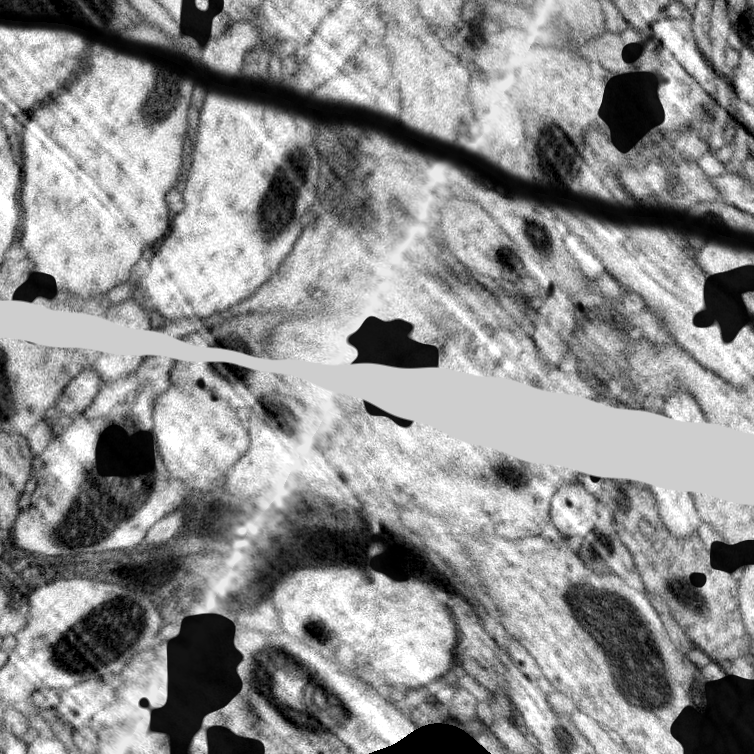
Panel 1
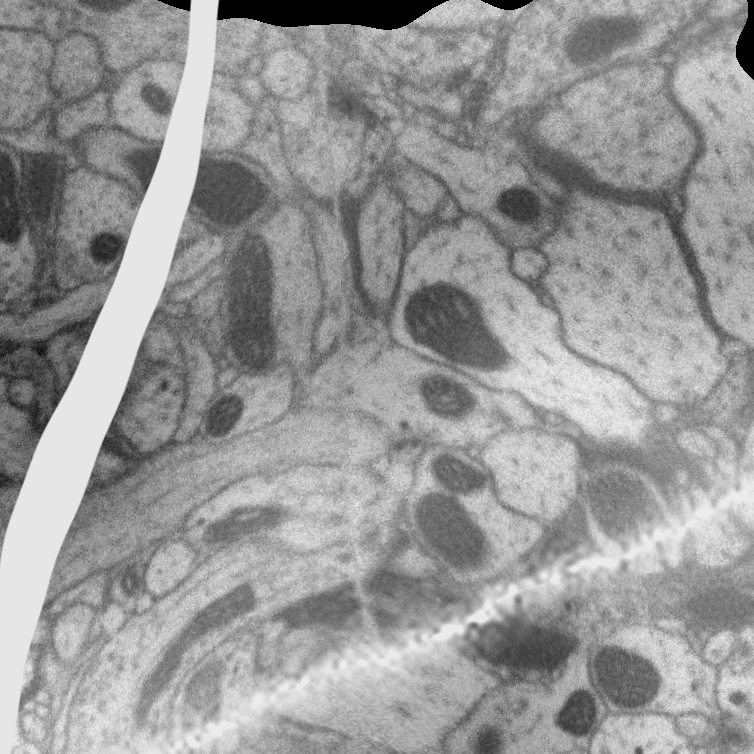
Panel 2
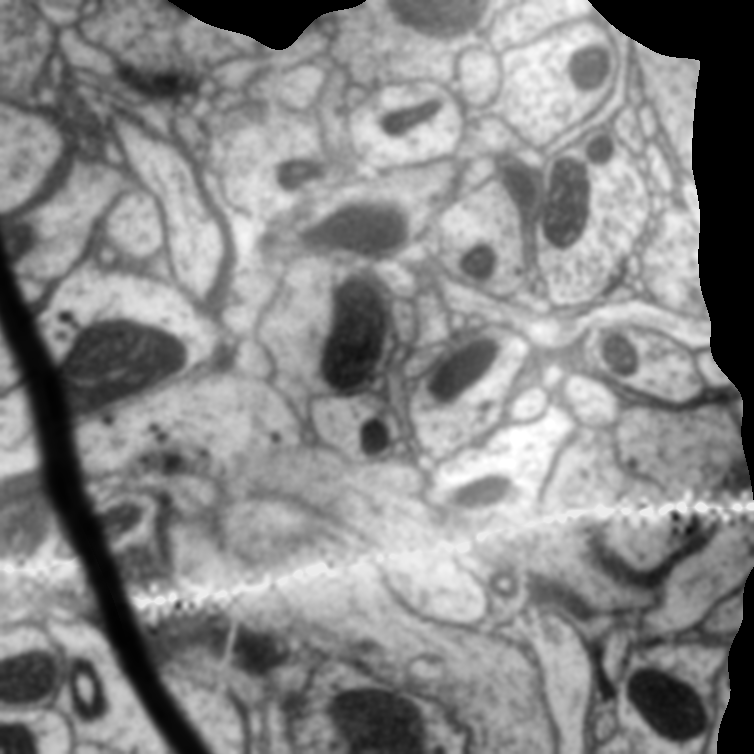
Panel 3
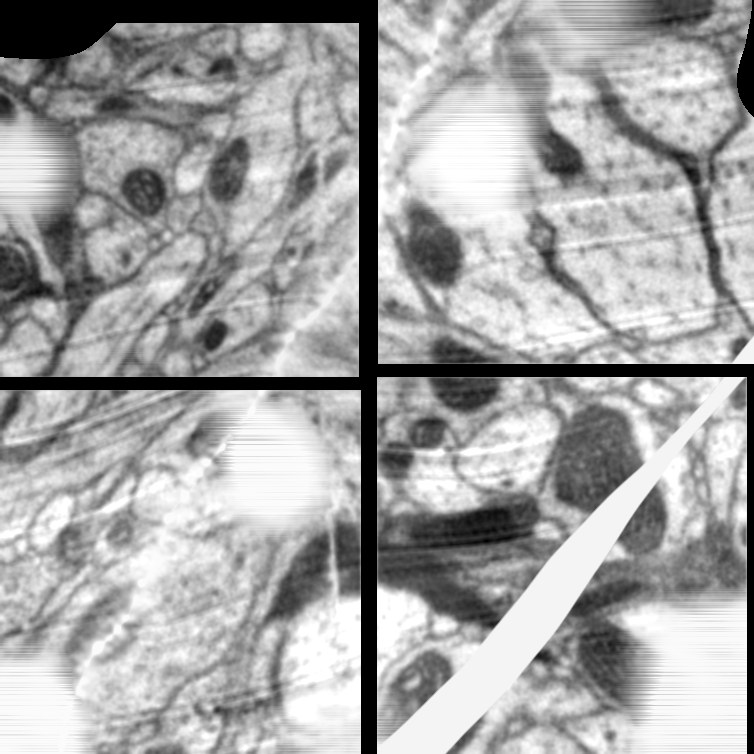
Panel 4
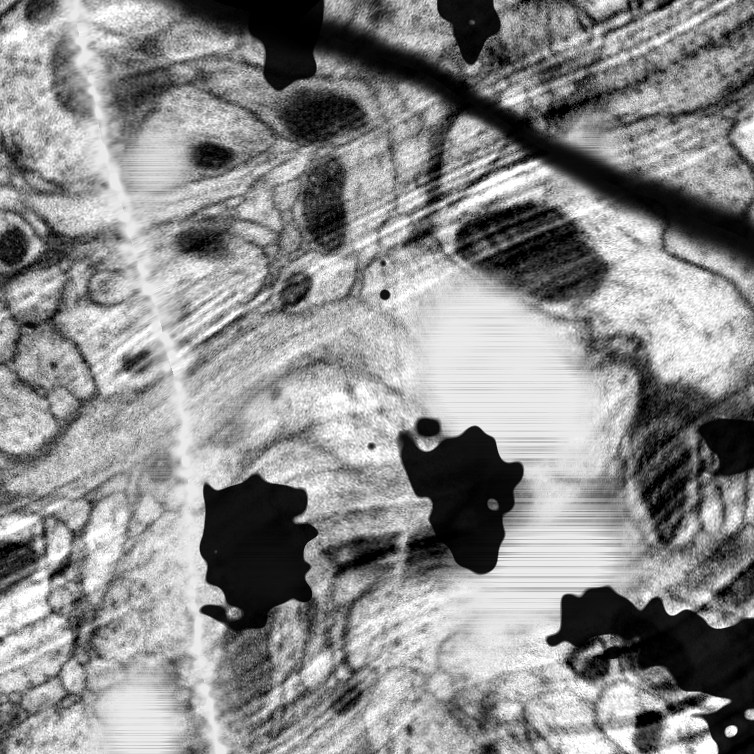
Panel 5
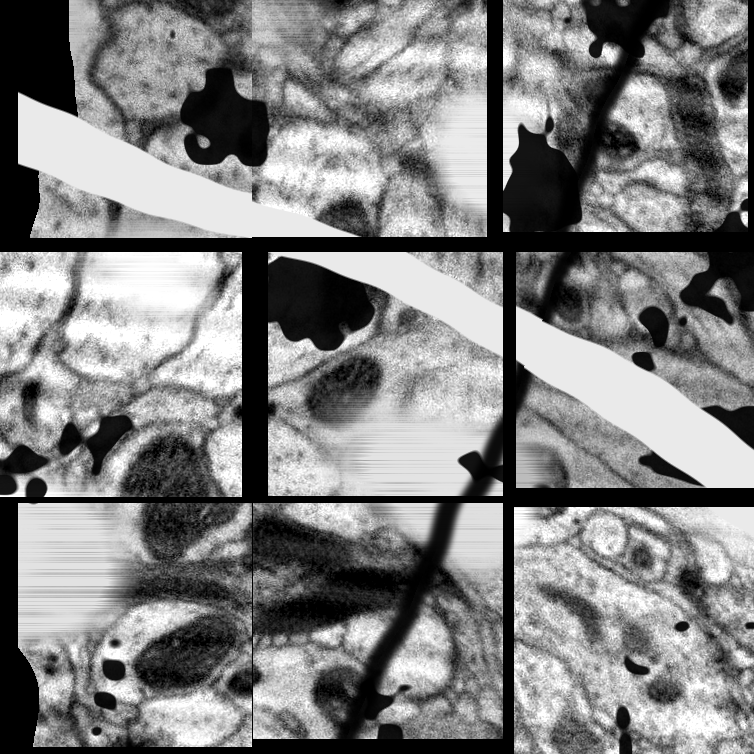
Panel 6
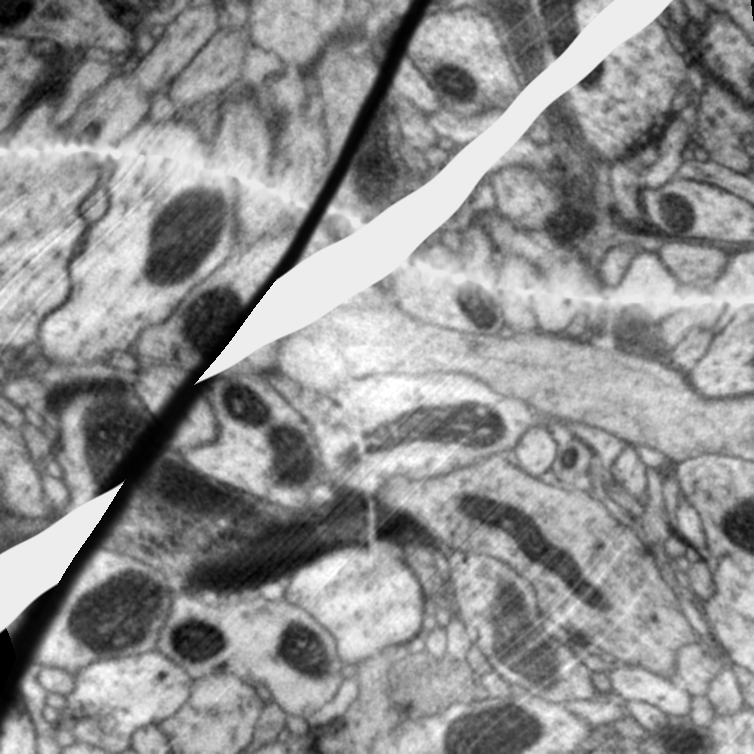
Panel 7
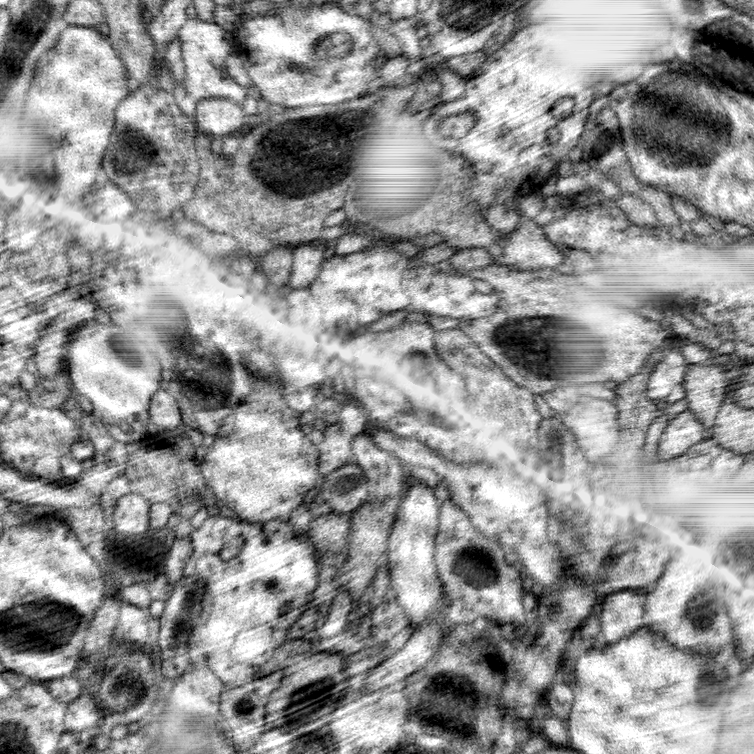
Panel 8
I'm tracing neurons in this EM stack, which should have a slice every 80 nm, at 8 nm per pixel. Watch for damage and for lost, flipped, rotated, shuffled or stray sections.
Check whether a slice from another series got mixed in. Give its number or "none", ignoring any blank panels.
8

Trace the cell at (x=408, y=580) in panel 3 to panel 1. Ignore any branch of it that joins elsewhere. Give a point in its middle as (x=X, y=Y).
(x=576, y=513)

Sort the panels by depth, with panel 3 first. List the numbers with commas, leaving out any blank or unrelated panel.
3, 5, 2, 7, 6, 4, 1

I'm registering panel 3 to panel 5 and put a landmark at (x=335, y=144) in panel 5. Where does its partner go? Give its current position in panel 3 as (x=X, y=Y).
(x=353, y=256)

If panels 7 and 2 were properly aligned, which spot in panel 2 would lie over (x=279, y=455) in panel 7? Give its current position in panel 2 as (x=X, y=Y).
(x=450, y=519)

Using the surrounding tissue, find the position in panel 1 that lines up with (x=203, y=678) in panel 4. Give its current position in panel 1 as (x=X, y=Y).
(x=517, y=639)

